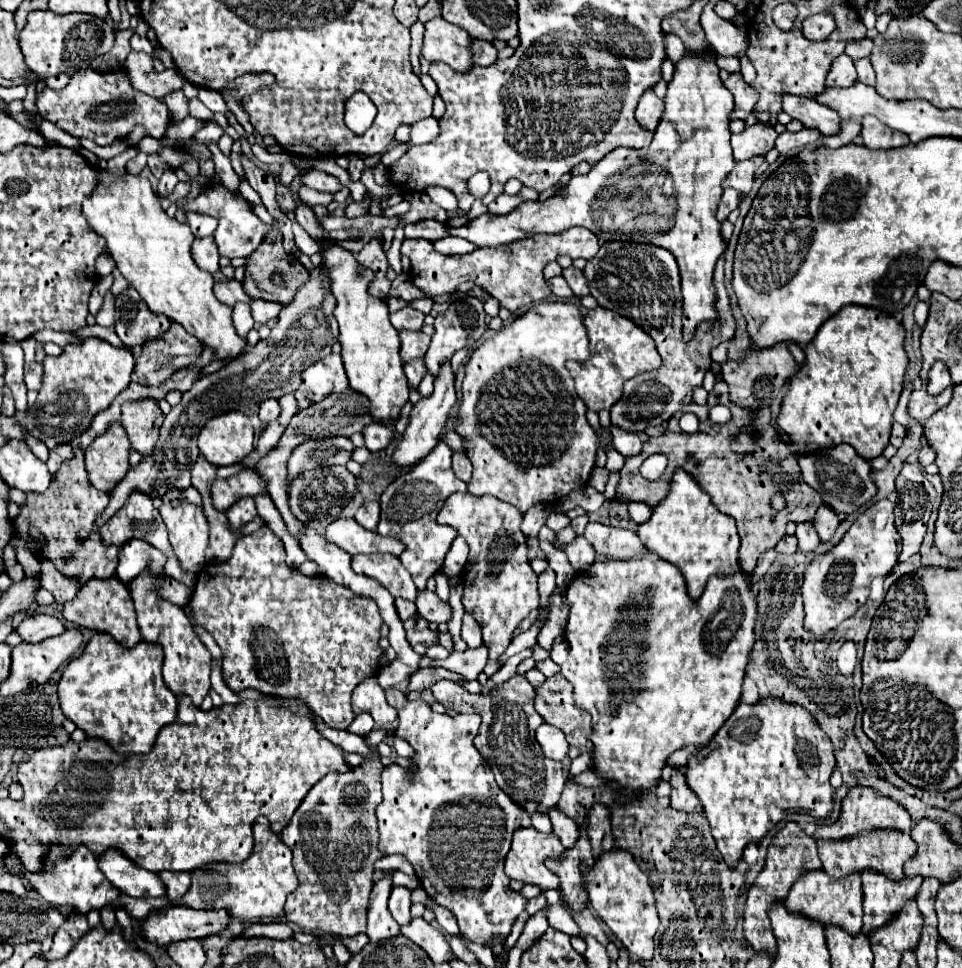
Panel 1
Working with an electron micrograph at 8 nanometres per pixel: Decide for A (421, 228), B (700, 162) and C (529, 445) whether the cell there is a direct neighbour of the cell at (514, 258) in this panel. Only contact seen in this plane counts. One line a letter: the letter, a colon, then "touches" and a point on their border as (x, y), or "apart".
A: touches (420, 237)
B: touches (544, 232)
C: touches (534, 304)

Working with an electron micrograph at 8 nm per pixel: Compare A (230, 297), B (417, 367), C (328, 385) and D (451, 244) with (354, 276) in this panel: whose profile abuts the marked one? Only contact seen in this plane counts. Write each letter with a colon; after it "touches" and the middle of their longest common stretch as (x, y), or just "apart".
A: apart
B: touches (405, 375)
C: touches (344, 369)
D: apart

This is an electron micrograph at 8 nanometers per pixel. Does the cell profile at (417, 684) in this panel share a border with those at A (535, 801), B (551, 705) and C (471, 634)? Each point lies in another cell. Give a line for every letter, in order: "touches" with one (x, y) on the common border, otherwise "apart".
A: touches (445, 678)
B: apart
C: apart

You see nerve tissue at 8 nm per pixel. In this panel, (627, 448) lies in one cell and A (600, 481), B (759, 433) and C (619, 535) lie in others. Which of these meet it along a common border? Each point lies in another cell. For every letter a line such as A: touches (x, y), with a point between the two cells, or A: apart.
A: apart
B: touches (637, 453)
C: apart

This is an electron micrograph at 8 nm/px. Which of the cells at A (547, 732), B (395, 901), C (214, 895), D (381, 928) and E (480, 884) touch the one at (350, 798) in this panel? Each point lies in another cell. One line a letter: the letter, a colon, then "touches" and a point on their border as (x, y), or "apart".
A: apart
B: apart
C: touches (285, 901)
D: touches (368, 906)
E: touches (375, 813)

